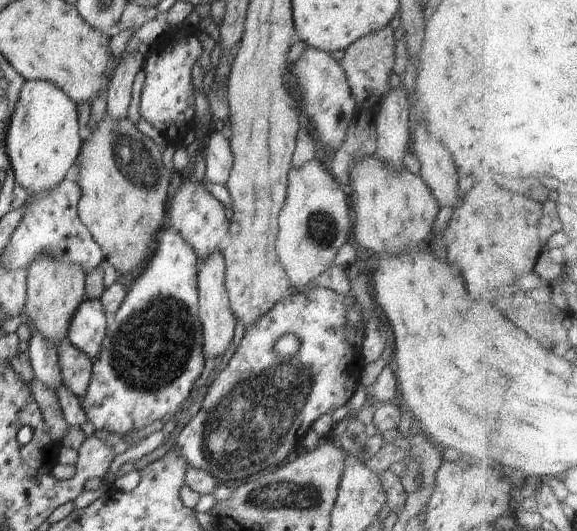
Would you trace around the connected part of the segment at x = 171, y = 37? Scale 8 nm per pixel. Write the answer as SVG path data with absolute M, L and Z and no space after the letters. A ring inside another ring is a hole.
M170 28L149 47L143 65L146 72L140 94L139 110L141 118L147 120L160 132L167 144L180 145L191 130L195 130L194 111L195 88L192 85L192 66L202 52L198 41L200 31L194 28Z

